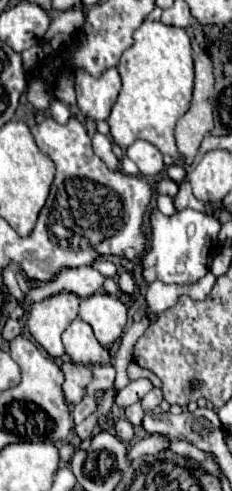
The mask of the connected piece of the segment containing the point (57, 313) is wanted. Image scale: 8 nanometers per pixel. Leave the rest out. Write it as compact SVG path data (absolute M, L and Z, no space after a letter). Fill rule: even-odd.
M59 292L37 304L31 304L27 322L29 332L49 352L49 356L65 356L61 334L77 318L77 312L79 296L71 292Z

